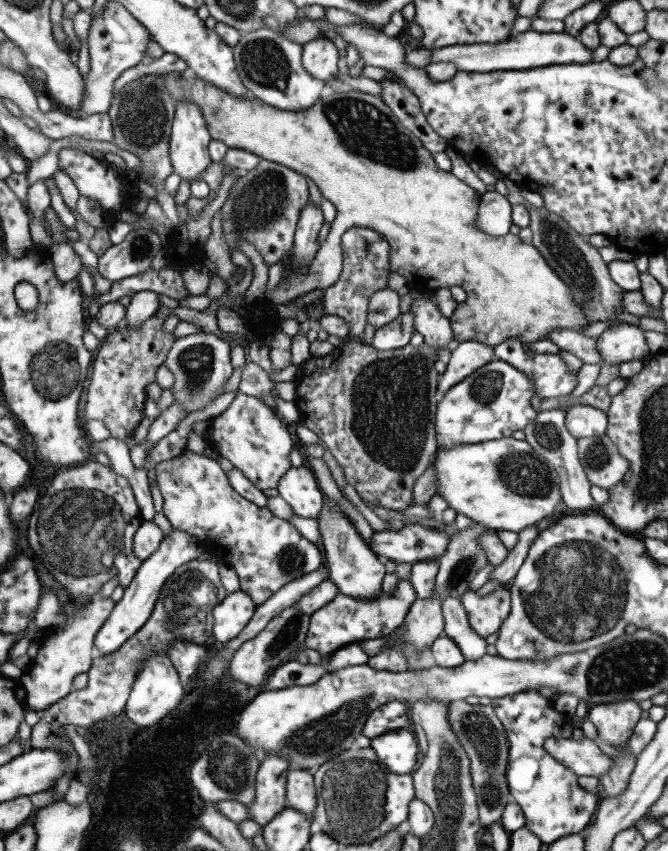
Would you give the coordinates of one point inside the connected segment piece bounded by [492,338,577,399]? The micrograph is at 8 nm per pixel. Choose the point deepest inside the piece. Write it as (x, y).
(551, 377)

